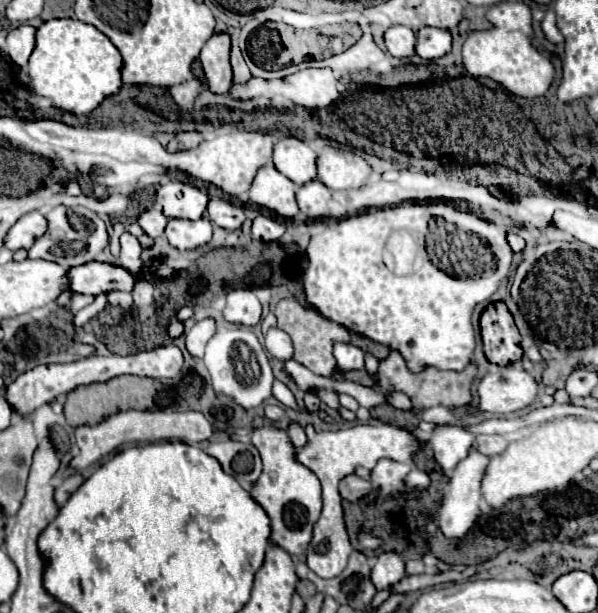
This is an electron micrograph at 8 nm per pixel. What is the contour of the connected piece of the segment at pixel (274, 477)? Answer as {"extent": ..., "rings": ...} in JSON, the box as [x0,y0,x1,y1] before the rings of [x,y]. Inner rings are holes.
{"extent":[249,425,321,557],"rings":[[[265,425],[253,431],[251,443],[257,447],[263,459],[263,473],[251,487],[249,495],[265,509],[267,517],[271,519],[271,545],[279,545],[283,551],[299,557],[303,555],[303,551],[307,551],[313,523],[321,513],[319,479],[311,469],[295,461],[295,449],[285,431],[275,429],[273,425]]]}

